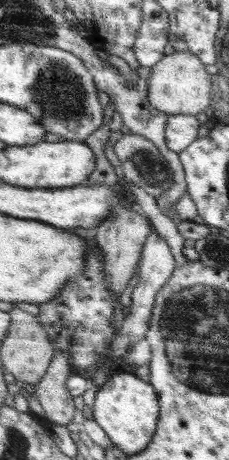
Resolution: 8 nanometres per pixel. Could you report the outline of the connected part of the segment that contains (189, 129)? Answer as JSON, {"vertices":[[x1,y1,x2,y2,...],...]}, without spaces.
{"vertices":[[178,114,169,116,167,127,168,146,177,153,184,153,199,138,202,122,194,114]]}

